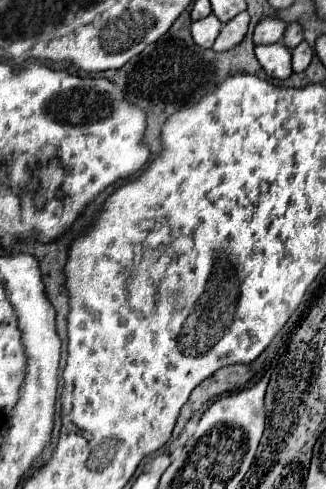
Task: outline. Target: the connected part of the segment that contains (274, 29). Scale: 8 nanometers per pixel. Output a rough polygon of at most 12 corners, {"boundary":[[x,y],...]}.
{"boundary":[[266,16],[254,28],[256,44],[280,42],[286,24]]}

